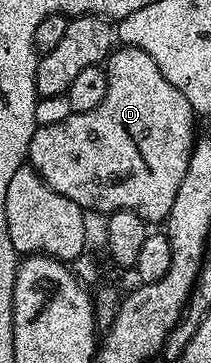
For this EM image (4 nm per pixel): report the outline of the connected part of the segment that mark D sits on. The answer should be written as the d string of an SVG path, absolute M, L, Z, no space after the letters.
M118 47L108 57L104 69L107 74L107 98L103 98L95 110L73 112L55 126L38 127L31 138L28 163L37 171L39 178L55 190L55 194L71 198L71 202L90 213L108 214L127 210L146 222L164 221L171 210L171 202L175 202L179 182L183 182L183 174L187 172L189 151L193 149L193 107L179 90L175 90L175 86L171 86L171 82L167 82L167 78L163 78L151 54L143 50Z

